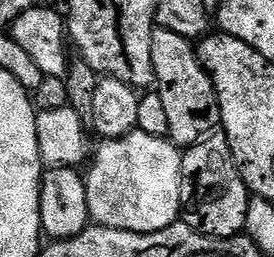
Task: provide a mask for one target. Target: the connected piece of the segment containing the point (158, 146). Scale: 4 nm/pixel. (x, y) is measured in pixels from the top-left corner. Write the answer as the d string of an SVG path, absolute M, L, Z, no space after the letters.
M140 129L130 131L122 138L105 139L99 143L94 162L88 173L88 212L99 226L151 234L175 225L179 221L180 180L182 179L182 154L179 147L165 137L154 137Z

